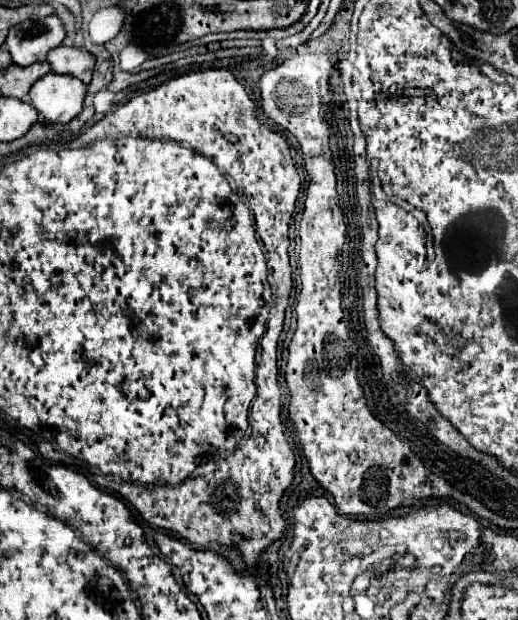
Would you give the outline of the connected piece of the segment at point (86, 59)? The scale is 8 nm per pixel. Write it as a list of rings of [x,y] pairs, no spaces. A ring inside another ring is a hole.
[[[57,46],[51,50],[47,56],[47,62],[53,66],[53,72],[57,74],[71,74],[81,78],[81,82],[89,84],[93,66],[95,66],[95,56],[87,52],[85,48],[75,48],[75,46]]]

